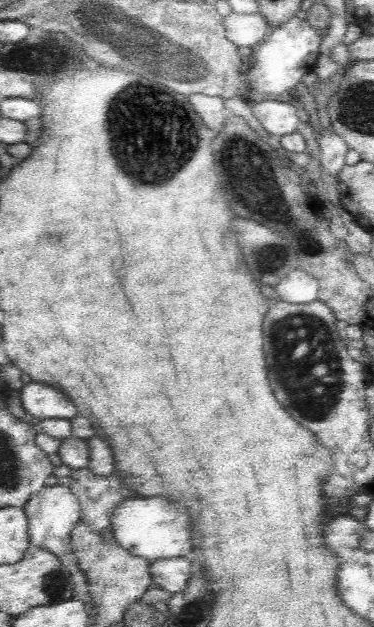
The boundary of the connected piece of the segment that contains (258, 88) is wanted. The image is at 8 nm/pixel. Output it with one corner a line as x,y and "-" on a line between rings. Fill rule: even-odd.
296,16
272,28
268,36
254,49
250,58
253,65
248,72
246,85
253,92
250,102
264,99
292,97
296,84
307,72
313,70
319,55
322,37
306,19

